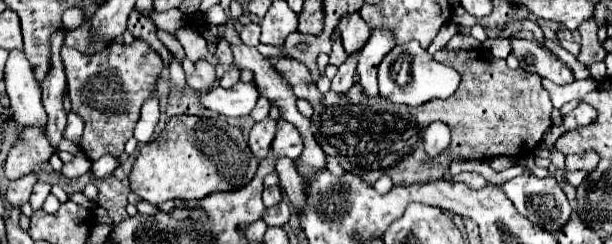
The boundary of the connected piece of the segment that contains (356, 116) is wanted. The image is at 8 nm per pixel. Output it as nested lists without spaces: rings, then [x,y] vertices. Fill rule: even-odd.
[[[478,48],[478,50],[438,50],[434,56],[436,56],[436,60],[452,60],[454,62],[454,70],[462,78],[460,86],[458,86],[458,92],[454,92],[446,100],[430,100],[430,102],[426,102],[422,106],[416,106],[416,108],[388,102],[380,94],[378,96],[364,96],[362,86],[358,82],[346,94],[336,94],[336,92],[322,94],[316,88],[316,84],[312,82],[310,70],[300,60],[270,58],[270,62],[276,64],[276,68],[280,68],[280,72],[284,72],[284,76],[288,76],[288,82],[292,84],[294,94],[312,104],[312,108],[314,108],[314,116],[310,118],[312,120],[312,132],[314,132],[316,142],[324,150],[324,154],[338,158],[340,166],[346,172],[352,172],[352,174],[360,176],[370,186],[382,174],[388,174],[394,180],[396,186],[410,186],[410,184],[444,180],[444,174],[446,174],[452,160],[458,160],[458,158],[464,158],[464,160],[492,160],[492,158],[502,156],[502,154],[522,156],[522,154],[532,152],[538,146],[544,130],[548,126],[552,126],[552,118],[550,118],[552,102],[550,102],[548,90],[540,84],[540,76],[526,74],[524,70],[510,70],[504,60],[494,58],[490,54],[490,50],[486,50],[486,48]],[[434,120],[442,120],[450,126],[452,144],[446,152],[428,160],[428,156],[424,156],[420,136],[422,136],[422,128],[426,128]]]

